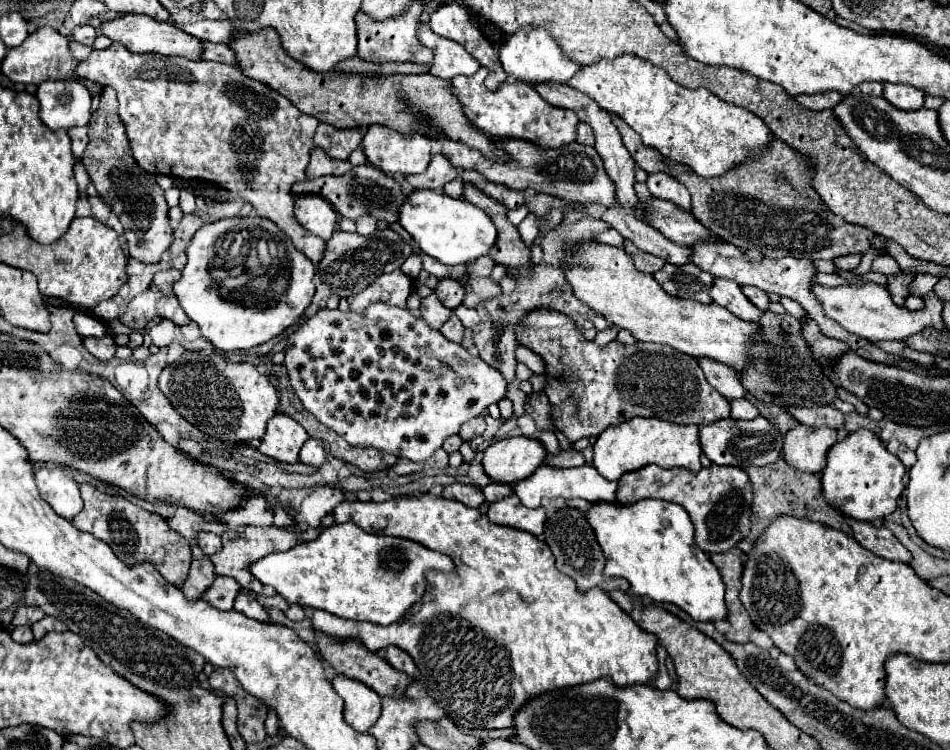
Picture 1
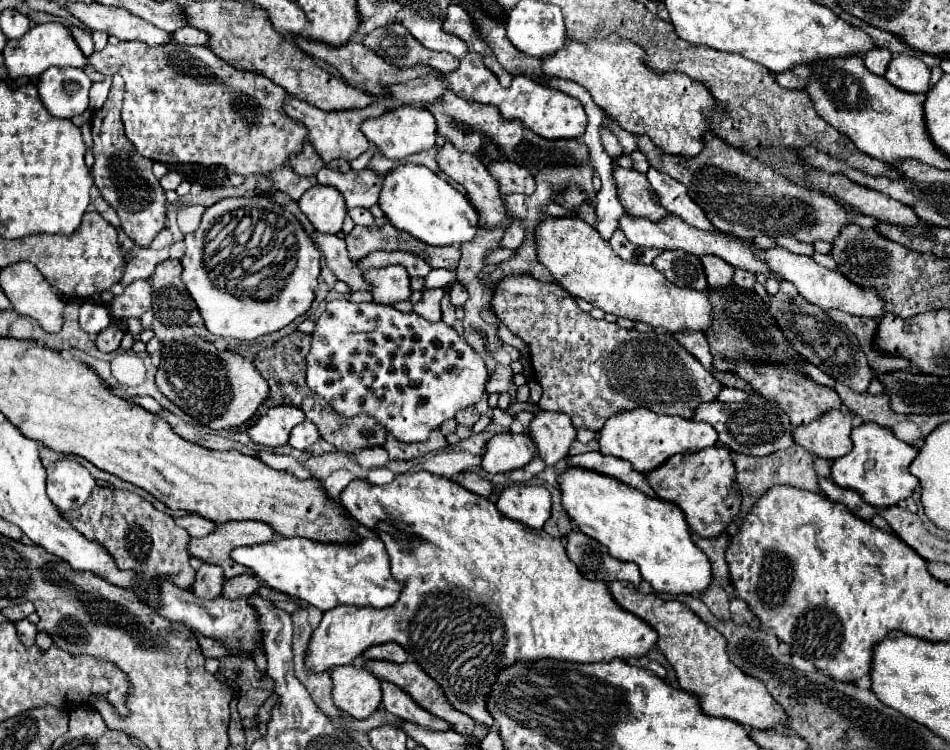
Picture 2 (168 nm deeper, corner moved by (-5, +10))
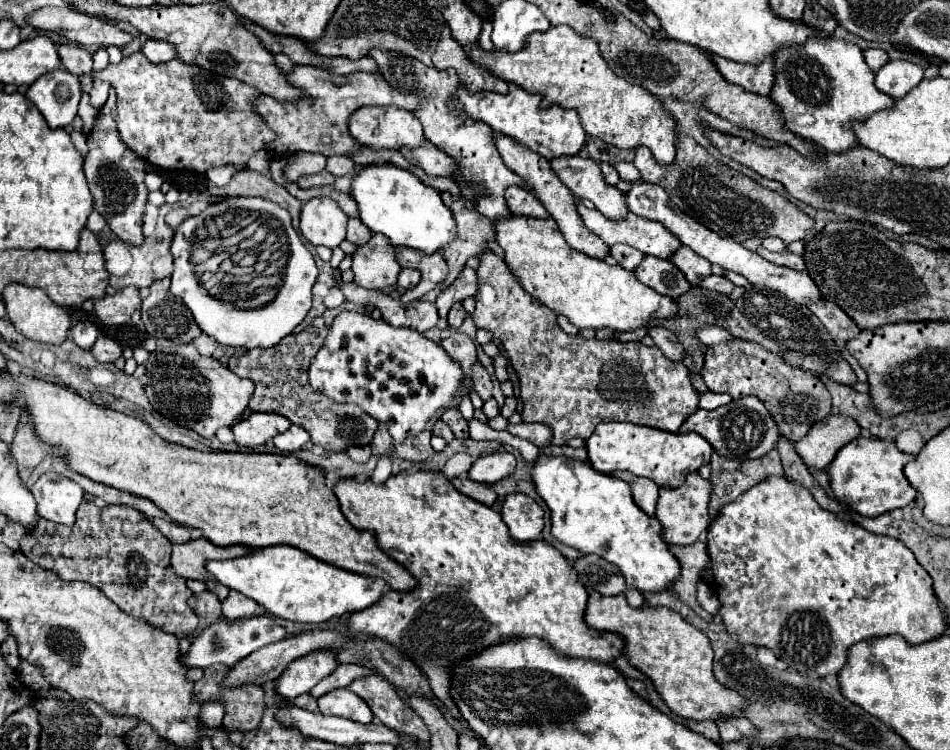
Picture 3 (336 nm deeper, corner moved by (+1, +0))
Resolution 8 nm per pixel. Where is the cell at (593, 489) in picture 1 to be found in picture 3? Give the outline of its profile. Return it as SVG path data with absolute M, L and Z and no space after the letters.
M614 471L612 477L618 477L618 479L624 479L626 483L630 483L632 495L634 495L634 501L638 503L638 507L642 507L650 517L654 517L656 501L658 501L658 485L654 481L636 477L628 471Z

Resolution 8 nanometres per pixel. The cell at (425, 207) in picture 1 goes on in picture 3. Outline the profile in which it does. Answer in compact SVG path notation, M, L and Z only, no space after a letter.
M370 165L352 183L352 197L358 203L362 223L390 239L394 247L412 247L422 253L436 253L456 237L456 221L440 193L422 183L410 171L394 165Z

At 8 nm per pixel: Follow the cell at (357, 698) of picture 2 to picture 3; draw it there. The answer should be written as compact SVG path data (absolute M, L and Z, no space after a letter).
M334 689L318 699L318 709L322 715L338 715L344 719L352 719L358 723L370 723L374 715L366 701L362 701L350 689Z

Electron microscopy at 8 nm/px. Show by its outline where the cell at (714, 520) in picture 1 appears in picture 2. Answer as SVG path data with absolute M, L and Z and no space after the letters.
M710 447L692 455L674 455L656 471L646 473L646 477L660 499L676 503L682 509L690 533L698 537L722 535L740 511L740 489L736 487L736 471L726 447Z

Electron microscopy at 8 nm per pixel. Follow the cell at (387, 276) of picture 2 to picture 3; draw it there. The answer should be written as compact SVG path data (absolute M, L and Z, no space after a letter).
M374 233L368 243L358 245L352 255L354 283L366 289L384 289L396 285L400 265L394 259L392 245L380 233Z

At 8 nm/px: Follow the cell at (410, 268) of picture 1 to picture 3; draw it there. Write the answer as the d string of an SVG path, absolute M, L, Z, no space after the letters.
M402 269L396 285L402 287L402 289L412 289L412 287L418 285L418 281L420 281L420 273L416 269Z

